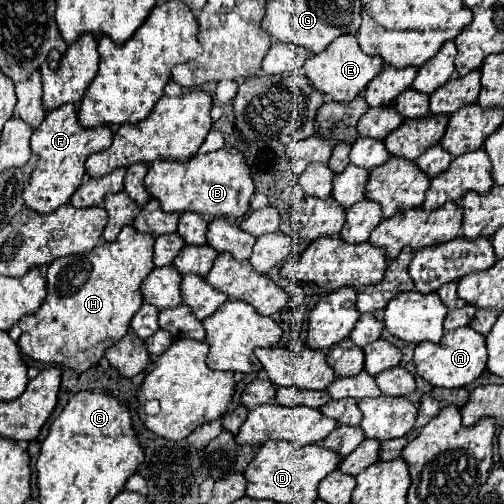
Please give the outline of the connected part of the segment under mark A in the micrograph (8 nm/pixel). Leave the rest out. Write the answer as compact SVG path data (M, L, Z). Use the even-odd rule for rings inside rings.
M470 326L444 334L442 342L422 342L414 352L416 372L434 388L462 388L472 384L486 368L486 338Z

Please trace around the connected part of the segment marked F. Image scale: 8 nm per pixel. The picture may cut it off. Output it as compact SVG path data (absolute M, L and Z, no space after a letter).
M74 104L60 106L46 114L44 122L38 130L32 134L30 150L32 156L24 168L28 168L28 186L24 186L22 198L26 208L38 212L38 214L50 214L56 208L70 202L72 194L80 186L80 180L84 176L84 162L90 154L102 152L112 142L112 130L110 126L98 126L98 128L82 128L78 122L78 114Z

